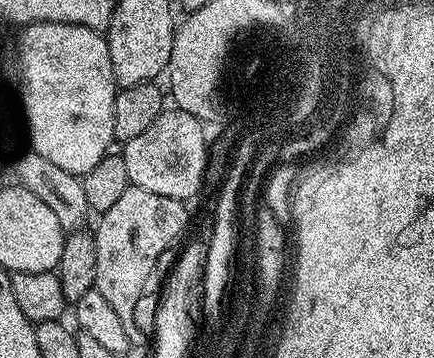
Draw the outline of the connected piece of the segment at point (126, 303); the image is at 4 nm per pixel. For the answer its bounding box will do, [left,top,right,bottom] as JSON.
[93,185,190,342]

